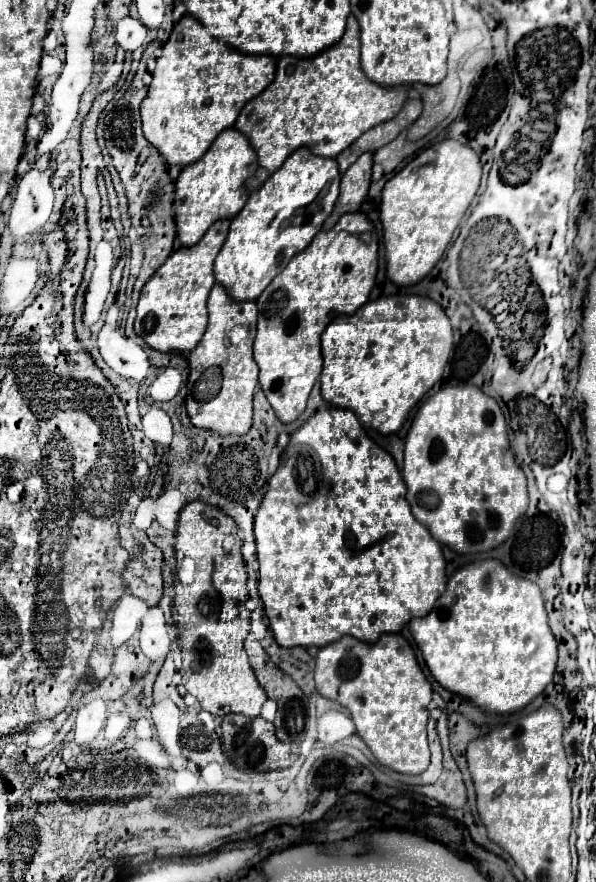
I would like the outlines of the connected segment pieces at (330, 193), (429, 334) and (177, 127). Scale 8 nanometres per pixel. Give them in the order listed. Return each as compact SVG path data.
M305 148L293 152L257 192L249 194L243 210L231 220L227 240L215 258L215 282L237 302L257 300L291 258L303 252L321 230L339 196L339 180L333 158L315 156Z
M383 296L375 302L367 302L353 316L335 318L321 334L321 396L335 408L345 408L357 414L359 422L381 432L397 432L411 408L439 382L443 368L449 362L453 350L453 330L443 308L431 298L423 296Z
M181 18L169 40L163 46L163 54L157 58L157 66L153 70L153 82L149 86L147 96L141 102L141 122L143 136L151 146L157 148L161 158L169 166L189 166L197 162L211 142L227 128L231 128L241 112L241 108L261 94L275 78L275 58L273 56L247 56L233 48L227 48L225 42L217 42L195 18Z

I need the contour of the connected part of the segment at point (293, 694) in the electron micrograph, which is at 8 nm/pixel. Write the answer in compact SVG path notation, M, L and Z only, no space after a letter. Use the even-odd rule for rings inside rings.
M247 640L245 642L245 652L247 652L251 668L253 668L255 676L257 676L257 682L263 686L263 690L267 692L267 696L277 702L277 716L275 716L275 734L277 734L277 738L281 742L293 742L303 732L303 728L305 728L305 716L307 716L309 700L301 692L301 688L293 682L293 678L289 678L283 670L279 670L271 662L271 658L265 654L265 650L261 648L259 642Z

